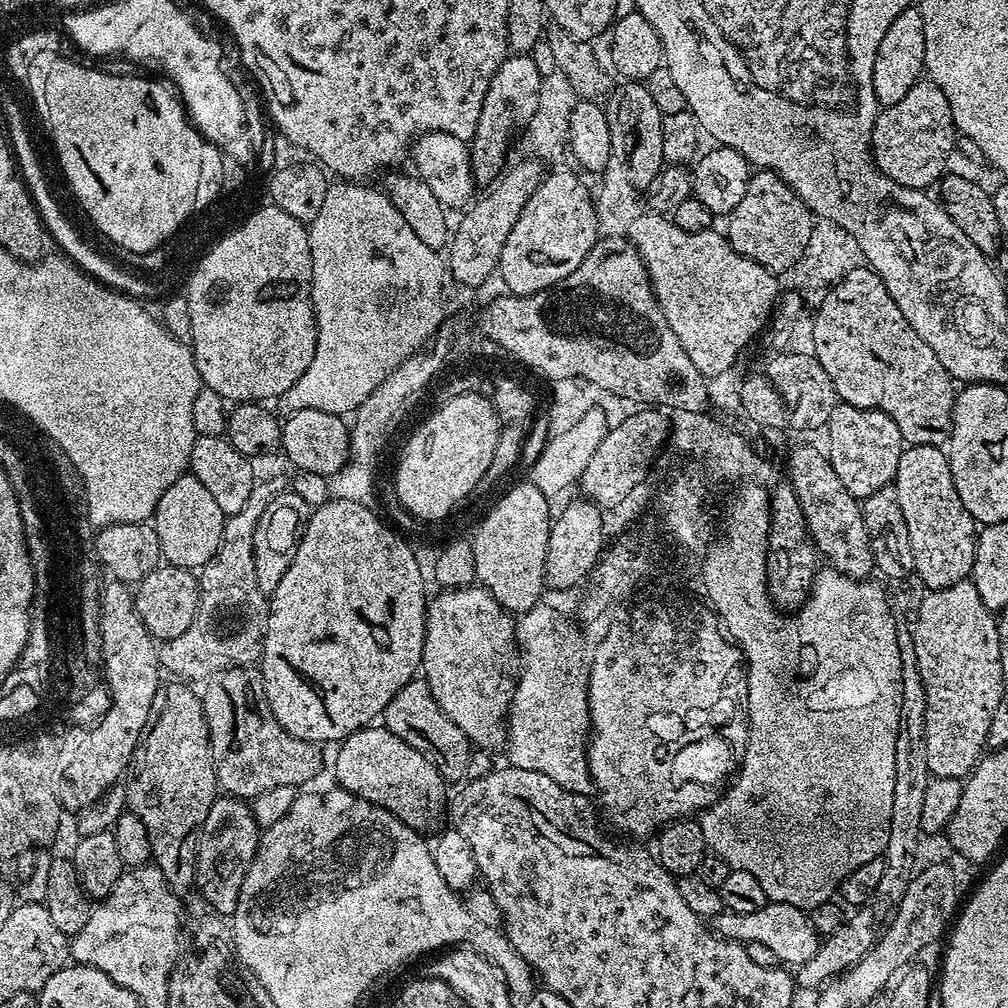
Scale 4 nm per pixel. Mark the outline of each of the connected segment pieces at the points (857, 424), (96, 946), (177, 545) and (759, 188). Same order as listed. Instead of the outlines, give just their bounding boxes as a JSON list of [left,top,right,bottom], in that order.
[[826,402,906,498],[70,862,179,1002],[154,474,225,570],[726,170,814,274]]

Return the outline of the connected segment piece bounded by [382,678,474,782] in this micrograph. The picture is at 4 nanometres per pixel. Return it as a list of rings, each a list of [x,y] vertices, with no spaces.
[[[413,678],[406,682],[406,686],[402,686],[402,690],[394,694],[394,698],[390,698],[386,710],[382,713],[382,724],[390,730],[390,734],[414,746],[414,750],[425,756],[446,782],[465,779],[473,745],[466,738],[466,734],[462,734],[462,730],[458,730],[458,726],[454,726],[454,722],[446,718],[442,706],[434,702],[434,694],[430,694],[430,686],[423,678]]]

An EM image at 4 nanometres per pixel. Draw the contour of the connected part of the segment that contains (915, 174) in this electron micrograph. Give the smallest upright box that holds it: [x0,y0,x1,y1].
[872,78,958,190]

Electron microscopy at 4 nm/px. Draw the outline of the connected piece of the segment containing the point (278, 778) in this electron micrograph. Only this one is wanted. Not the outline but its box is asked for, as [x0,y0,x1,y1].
[202,667,320,798]

